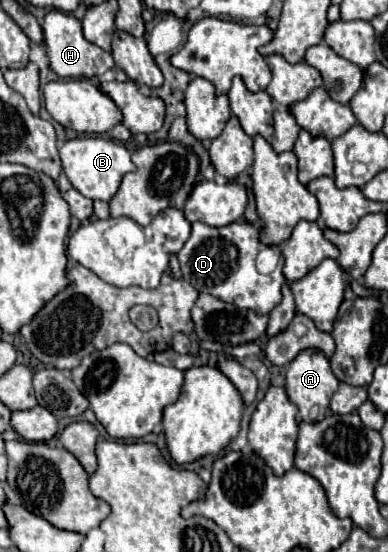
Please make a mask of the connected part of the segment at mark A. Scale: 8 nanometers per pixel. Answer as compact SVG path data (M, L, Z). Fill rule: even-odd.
M303 349L291 363L285 375L285 389L289 399L299 407L299 421L314 423L319 419L324 419L325 411L329 407L329 399L331 395L337 391L339 387L339 379L333 375L331 367L329 367L329 359L319 351L319 349ZM318 406L317 419L315 416L314 407Z

